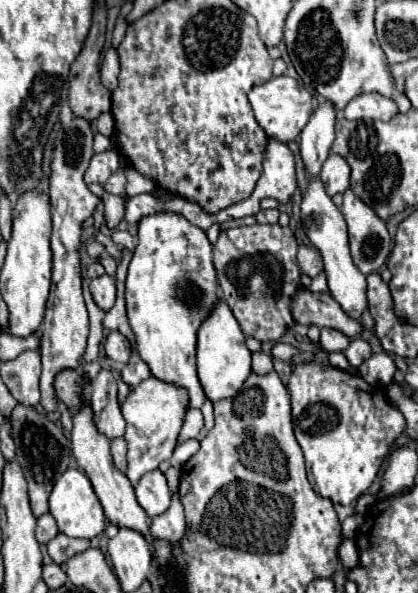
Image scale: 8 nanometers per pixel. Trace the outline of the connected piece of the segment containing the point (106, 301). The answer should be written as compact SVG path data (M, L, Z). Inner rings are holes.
M101 275L101 277L95 277L91 281L91 295L93 295L93 301L97 303L97 307L101 307L103 311L109 311L115 303L115 279L109 277L109 275Z

